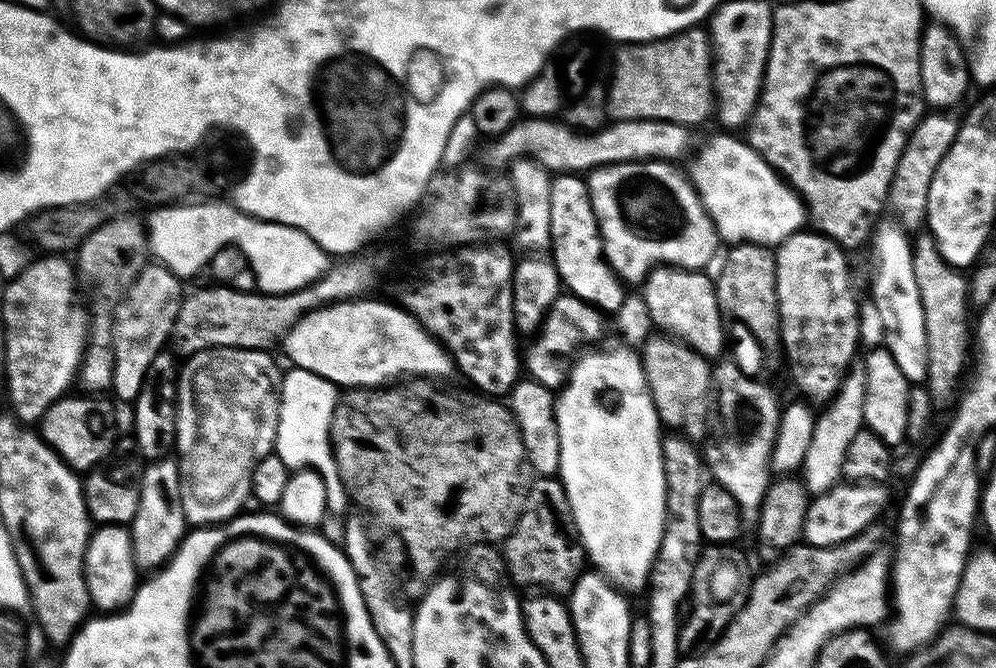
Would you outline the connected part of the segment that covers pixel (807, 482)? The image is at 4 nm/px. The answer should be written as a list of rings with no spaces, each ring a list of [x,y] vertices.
[[[858,386],[852,393],[849,390],[841,391],[824,410],[823,415],[820,414],[816,419],[815,428],[811,434],[810,444],[806,448],[806,458],[800,467],[800,474],[804,481],[804,486],[809,495],[817,496],[829,491],[836,486],[843,475],[841,470],[842,462],[845,460],[846,449],[854,440],[854,435],[862,430],[864,421],[864,396],[865,387]]]

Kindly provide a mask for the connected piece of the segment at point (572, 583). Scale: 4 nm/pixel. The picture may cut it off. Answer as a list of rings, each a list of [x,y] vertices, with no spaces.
[[[559,479],[536,480],[530,484],[524,506],[520,509],[520,517],[516,519],[511,534],[502,544],[502,564],[513,585],[544,584],[545,593],[560,598],[567,597],[576,587],[586,557],[573,525],[568,521],[571,515],[564,485]]]

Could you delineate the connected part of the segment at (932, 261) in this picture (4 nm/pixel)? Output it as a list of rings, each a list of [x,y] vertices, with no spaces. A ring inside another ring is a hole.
[[[931,235],[915,237],[912,244],[914,278],[918,282],[918,294],[924,307],[925,330],[929,344],[929,364],[926,387],[933,405],[953,403],[956,387],[964,376],[968,364],[968,298],[970,280],[959,268],[951,268],[936,249]]]

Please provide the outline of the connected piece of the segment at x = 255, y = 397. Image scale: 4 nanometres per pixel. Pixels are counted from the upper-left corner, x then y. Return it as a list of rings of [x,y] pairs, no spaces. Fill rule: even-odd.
[[[204,349],[202,351],[191,353],[185,360],[186,366],[179,371],[176,380],[176,416],[175,416],[175,432],[176,443],[174,450],[178,458],[176,457],[176,465],[179,474],[179,486],[181,488],[181,504],[183,508],[183,514],[185,521],[193,527],[205,527],[214,526],[218,523],[225,523],[231,519],[235,519],[245,508],[244,504],[252,496],[252,478],[258,463],[263,460],[269,453],[273,451],[276,441],[276,424],[279,416],[279,397],[276,393],[276,386],[271,376],[279,375],[275,365],[276,362],[272,356],[273,353],[266,351],[265,349],[249,349],[242,355],[234,354],[221,354],[211,349]]]

